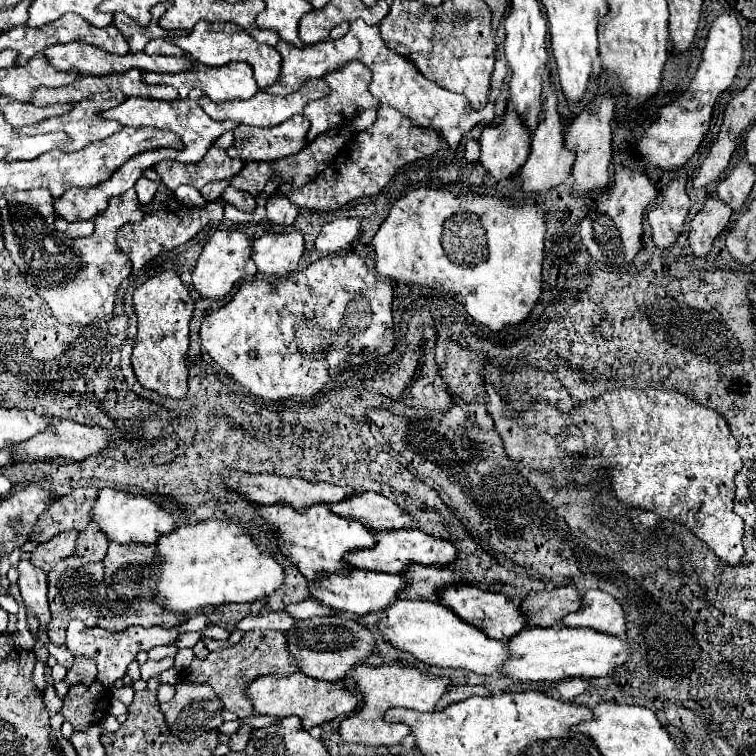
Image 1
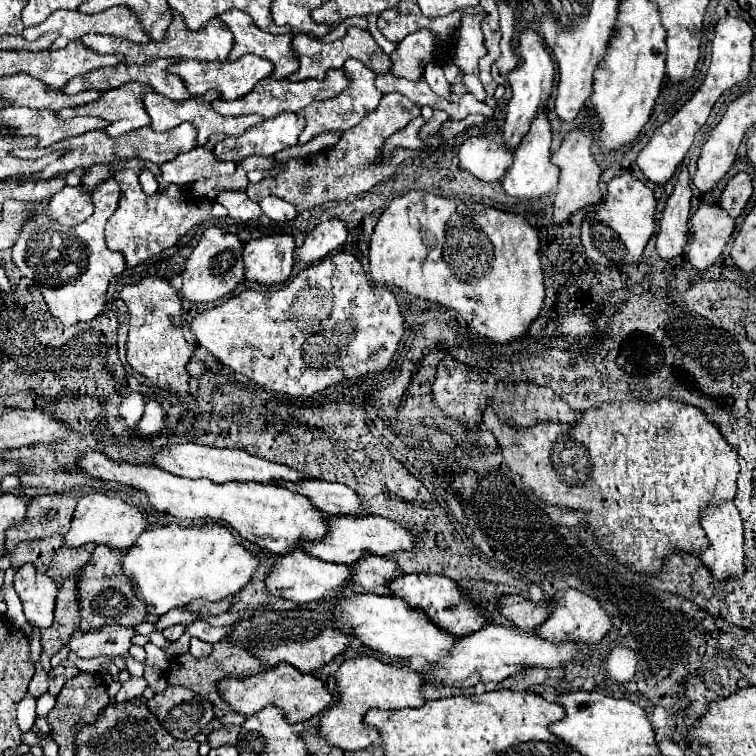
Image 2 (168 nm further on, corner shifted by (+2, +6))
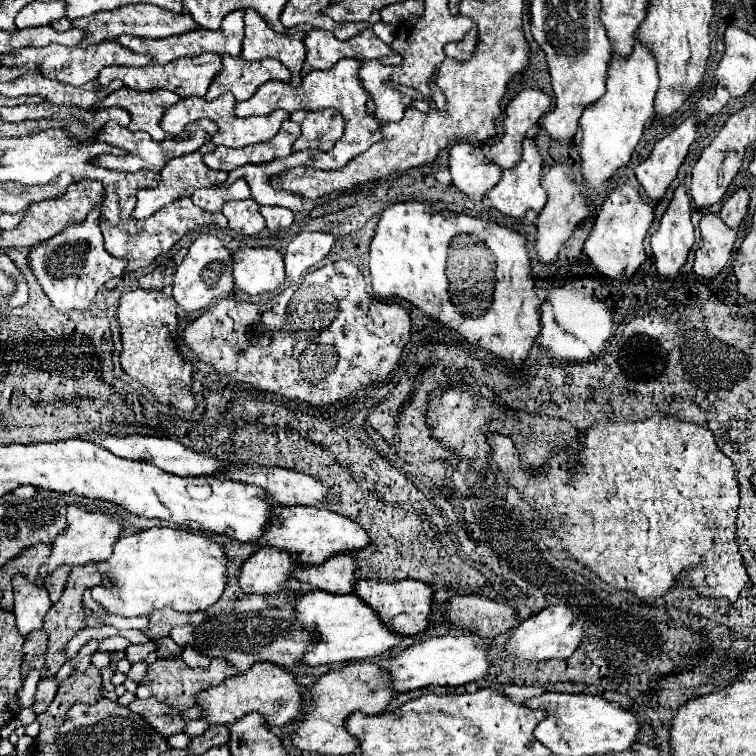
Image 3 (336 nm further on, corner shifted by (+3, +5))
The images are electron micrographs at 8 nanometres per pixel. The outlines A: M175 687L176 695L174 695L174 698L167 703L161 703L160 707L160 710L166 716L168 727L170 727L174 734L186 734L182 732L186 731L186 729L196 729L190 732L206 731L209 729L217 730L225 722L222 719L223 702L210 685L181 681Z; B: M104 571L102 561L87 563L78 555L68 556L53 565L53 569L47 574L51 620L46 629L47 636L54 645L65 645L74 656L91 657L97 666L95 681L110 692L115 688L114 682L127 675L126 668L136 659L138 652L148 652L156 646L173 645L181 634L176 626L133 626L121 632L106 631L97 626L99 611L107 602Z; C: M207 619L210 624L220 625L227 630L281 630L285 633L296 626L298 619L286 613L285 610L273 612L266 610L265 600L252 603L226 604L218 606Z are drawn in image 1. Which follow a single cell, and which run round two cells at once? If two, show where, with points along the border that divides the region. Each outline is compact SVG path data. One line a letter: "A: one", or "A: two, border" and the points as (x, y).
A: one
B: two, border (96, 626), (88, 626), (81, 620), (74, 619), (65, 630), (65, 644)
C: two, border (265, 610), (258, 614), (247, 614), (237, 624), (237, 628)

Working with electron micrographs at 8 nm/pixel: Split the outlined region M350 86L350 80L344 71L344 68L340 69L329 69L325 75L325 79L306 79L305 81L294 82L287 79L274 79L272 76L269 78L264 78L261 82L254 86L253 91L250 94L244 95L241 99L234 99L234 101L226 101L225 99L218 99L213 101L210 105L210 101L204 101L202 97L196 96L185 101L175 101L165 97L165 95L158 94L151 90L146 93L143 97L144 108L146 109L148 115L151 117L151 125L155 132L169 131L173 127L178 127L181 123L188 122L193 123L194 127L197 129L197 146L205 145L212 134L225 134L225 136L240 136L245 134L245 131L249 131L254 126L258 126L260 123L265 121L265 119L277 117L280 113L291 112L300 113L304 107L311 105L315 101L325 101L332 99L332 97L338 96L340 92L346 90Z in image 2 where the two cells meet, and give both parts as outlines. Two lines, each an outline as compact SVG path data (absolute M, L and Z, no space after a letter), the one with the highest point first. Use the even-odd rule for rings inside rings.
M344 68L329 69L323 80L306 79L305 81L294 82L289 80L289 78L279 80L269 76L269 78L264 78L261 82L258 82L257 86L254 86L253 91L250 91L250 94L244 95L241 99L226 101L220 98L213 101L213 106L220 115L236 117L256 114L265 117L265 119L269 119L285 112L300 113L304 107L311 105L315 101L325 101L338 96L348 86L350 86L350 80L346 76Z
M151 90L143 97L144 108L148 115L151 117L151 125L155 132L169 131L173 127L178 127L181 123L188 122L193 123L197 129L197 146L205 145L212 134L225 134L225 136L240 136L245 134L245 131L249 131L254 126L258 126L265 121L265 117L256 114L247 114L240 116L225 116L220 115L214 109L213 104L210 105L210 101L204 101L202 97L196 96L185 101L175 101L165 97L165 95L158 94Z

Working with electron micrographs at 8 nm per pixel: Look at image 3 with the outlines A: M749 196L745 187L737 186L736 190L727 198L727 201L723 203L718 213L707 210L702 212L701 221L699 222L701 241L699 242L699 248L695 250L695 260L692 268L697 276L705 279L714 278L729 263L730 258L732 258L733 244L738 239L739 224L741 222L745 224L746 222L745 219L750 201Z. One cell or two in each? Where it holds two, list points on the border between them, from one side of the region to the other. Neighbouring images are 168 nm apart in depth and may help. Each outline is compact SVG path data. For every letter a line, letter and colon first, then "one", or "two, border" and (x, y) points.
A: two, border (718, 213), (730, 227), (738, 230)

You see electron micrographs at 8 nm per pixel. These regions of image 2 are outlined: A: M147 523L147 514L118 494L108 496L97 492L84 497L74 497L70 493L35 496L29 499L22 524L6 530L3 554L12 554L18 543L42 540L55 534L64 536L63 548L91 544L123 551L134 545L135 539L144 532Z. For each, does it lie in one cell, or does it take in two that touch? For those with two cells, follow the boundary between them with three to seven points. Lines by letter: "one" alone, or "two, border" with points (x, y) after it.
A: two, border (79, 497), (71, 516), (69, 528), (64, 535)

